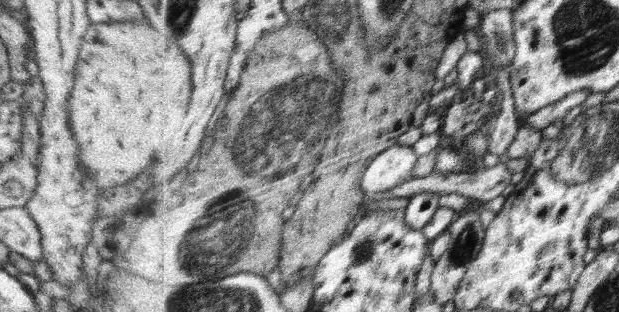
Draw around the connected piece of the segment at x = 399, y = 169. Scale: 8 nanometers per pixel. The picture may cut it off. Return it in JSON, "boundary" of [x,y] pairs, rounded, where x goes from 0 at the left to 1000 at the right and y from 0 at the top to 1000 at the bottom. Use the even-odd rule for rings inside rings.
{"boundary":[[[643,455],[599,522],[588,564],[586,609],[606,622],[641,603],[666,574],[677,510],[666,468]]]}

